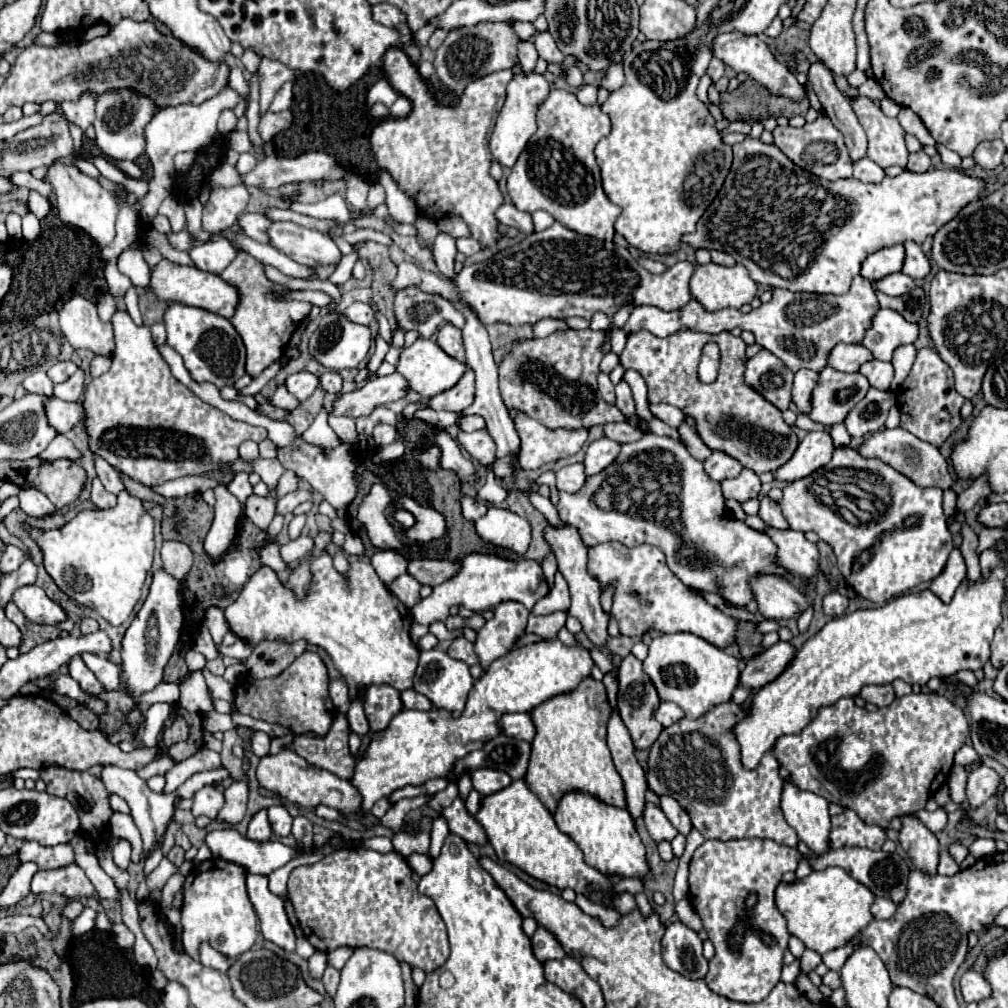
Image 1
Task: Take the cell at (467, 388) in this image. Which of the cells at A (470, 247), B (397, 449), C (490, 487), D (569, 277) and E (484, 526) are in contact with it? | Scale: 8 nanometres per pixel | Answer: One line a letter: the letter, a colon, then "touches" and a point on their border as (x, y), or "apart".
A: apart
B: apart
C: apart
D: apart
E: apart

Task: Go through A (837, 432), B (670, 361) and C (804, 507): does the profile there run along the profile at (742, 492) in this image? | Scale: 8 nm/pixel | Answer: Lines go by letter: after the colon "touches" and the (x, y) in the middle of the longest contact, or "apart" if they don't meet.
A: apart
B: touches (752, 470)
C: apart

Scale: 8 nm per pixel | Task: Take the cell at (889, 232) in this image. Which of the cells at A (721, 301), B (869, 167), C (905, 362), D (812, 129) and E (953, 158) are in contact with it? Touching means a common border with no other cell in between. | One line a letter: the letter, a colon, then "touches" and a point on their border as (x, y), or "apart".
A: touches (749, 274)
B: touches (868, 182)
C: apart
D: touches (805, 168)
E: touches (949, 167)

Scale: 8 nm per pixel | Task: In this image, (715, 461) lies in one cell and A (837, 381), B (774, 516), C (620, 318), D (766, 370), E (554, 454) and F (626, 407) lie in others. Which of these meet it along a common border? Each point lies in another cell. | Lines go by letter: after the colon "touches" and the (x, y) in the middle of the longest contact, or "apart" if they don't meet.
A: apart
B: apart
C: apart
D: apart
E: apart
F: apart

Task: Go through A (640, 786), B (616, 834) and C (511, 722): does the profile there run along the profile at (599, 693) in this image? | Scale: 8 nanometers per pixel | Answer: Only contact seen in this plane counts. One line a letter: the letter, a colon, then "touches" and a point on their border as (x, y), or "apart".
A: touches (613, 761)
B: touches (591, 794)
C: touches (533, 725)

